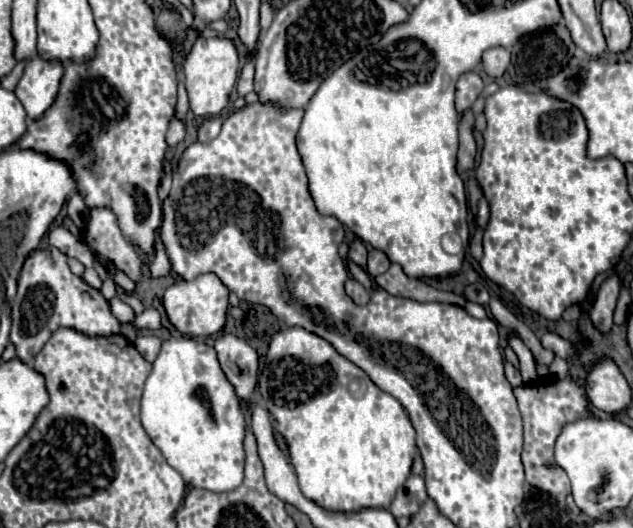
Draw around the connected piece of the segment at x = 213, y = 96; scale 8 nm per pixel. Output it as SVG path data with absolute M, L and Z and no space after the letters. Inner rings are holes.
M200 37L194 43L192 51L186 55L186 61L184 61L188 99L190 99L190 109L194 111L194 115L214 117L228 105L230 91L234 89L238 81L238 63L240 63L238 51L230 39Z

